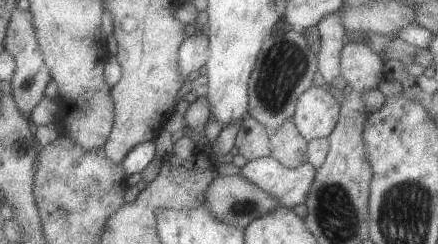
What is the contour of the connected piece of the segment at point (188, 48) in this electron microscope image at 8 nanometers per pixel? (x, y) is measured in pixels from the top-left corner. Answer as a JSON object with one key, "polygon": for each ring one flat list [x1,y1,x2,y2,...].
{"polygon":[[200,30,196,35,189,35,179,47,178,59,182,74,188,78,193,71,203,71,209,56,209,37]]}

